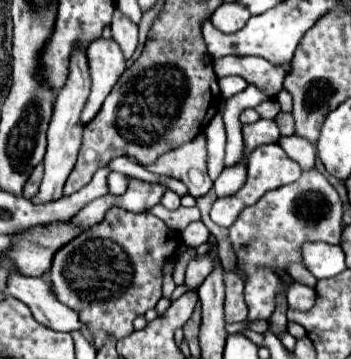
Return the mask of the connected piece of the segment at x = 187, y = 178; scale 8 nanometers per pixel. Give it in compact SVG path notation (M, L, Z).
M203 133L203 135L197 135L197 139L161 155L153 165L147 165L147 169L153 173L163 173L163 175L167 173L183 181L189 189L189 195L201 197L213 185L207 173L207 149L205 147L207 147L207 137Z

